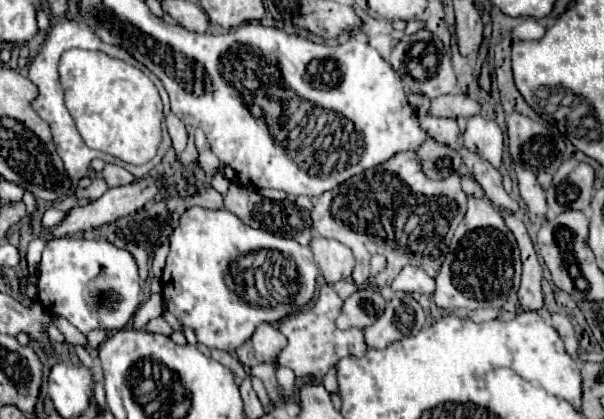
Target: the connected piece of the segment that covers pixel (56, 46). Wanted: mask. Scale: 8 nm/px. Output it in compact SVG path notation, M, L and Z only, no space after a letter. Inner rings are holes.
M64 20L64 22L58 22L58 24L54 24L54 26L50 26L50 30L46 32L44 42L42 42L36 58L32 60L32 64L30 64L30 68L28 68L28 78L38 86L38 92L40 92L40 96L36 98L36 104L34 104L34 106L36 106L36 112L50 124L52 136L54 136L54 144L56 144L56 150L58 150L58 156L62 158L68 176L70 176L74 182L78 182L80 178L84 178L84 176L88 174L90 162L92 162L94 158L102 158L102 160L114 162L114 164L120 164L120 162L118 162L114 156L108 156L108 154L98 152L98 150L92 150L92 148L88 148L88 146L84 144L84 140L82 140L82 136L78 134L76 124L74 124L74 120L72 120L72 116L70 116L70 112L68 112L68 108L66 108L66 104L64 104L64 90L62 90L62 86L60 86L58 62L60 62L60 56L62 56L66 50L70 50L70 48L100 50L100 52L104 52L104 54L108 54L108 56L112 56L112 58L120 58L120 60L126 60L126 62L142 68L142 72L146 72L146 74L150 76L150 80L156 84L156 88L160 90L162 102L164 102L164 106L166 106L166 114L168 114L168 94L166 94L162 82L160 82L144 64L140 64L140 62L138 62L132 54L128 54L124 48L102 42L90 26L78 24L78 22L72 22L72 20Z

